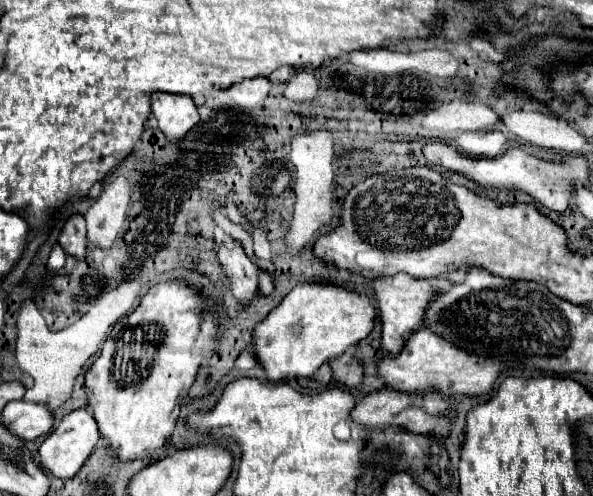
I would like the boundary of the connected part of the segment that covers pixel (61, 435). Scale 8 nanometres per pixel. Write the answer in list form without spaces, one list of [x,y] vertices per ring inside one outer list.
[[[87,408],[75,410],[75,412],[67,414],[61,420],[61,424],[41,444],[41,448],[39,448],[41,464],[57,478],[73,478],[81,470],[81,466],[87,462],[87,458],[91,456],[97,442],[99,442],[99,430],[97,430],[97,422],[95,422],[93,414]]]

